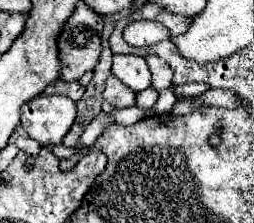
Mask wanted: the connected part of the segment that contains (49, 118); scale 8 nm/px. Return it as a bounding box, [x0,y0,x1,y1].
[21,96,75,144]

